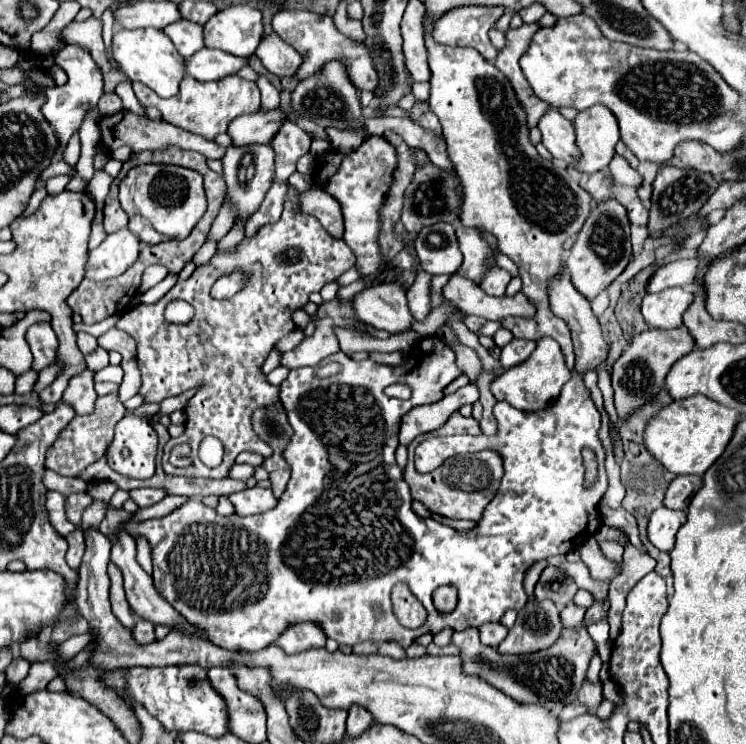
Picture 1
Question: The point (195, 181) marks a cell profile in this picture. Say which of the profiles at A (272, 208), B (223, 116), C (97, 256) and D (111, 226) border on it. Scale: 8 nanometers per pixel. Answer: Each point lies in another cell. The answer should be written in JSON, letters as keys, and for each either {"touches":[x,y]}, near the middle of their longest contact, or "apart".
{"A":"apart","B":"apart","C":{"touches":[135,235]},"D":{"touches":[123,209]}}

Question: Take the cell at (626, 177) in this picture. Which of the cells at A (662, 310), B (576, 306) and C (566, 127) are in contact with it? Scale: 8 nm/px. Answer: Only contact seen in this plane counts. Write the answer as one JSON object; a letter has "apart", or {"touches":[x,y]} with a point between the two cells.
{"A":"apart","B":"apart","C":"apart"}

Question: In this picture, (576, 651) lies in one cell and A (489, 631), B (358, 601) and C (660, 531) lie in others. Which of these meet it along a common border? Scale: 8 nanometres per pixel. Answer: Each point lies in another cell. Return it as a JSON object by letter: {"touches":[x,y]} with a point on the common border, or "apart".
{"A":{"touches":[483,642]},"B":{"touches":[465,628]},"C":"apart"}

